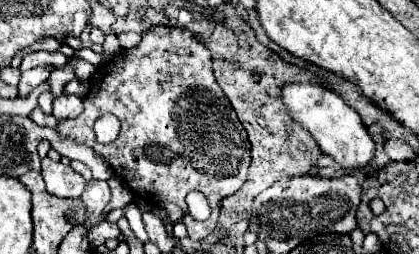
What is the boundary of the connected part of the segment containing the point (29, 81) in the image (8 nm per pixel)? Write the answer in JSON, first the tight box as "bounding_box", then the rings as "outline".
{"bounding_box":[18,67,54,97],"outline":[[[36,67],[36,69],[30,69],[30,71],[24,71],[22,77],[20,77],[20,83],[18,83],[18,91],[20,91],[20,97],[26,97],[32,89],[36,89],[40,83],[44,83],[50,73],[54,71],[54,67]]]}

